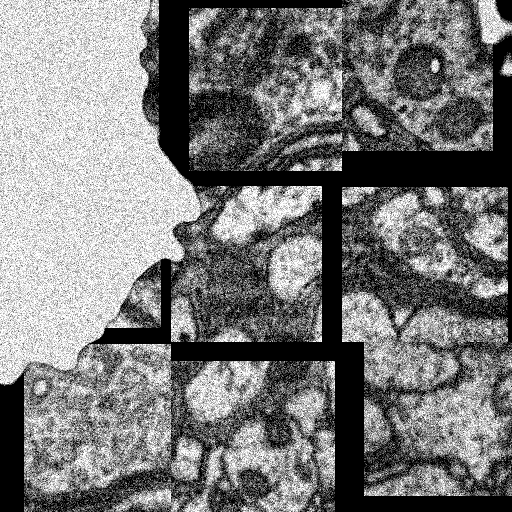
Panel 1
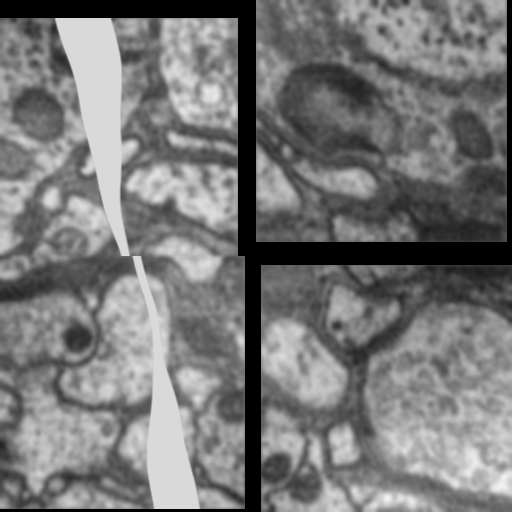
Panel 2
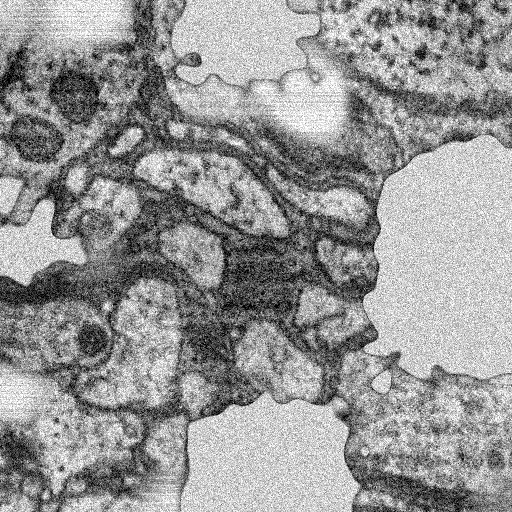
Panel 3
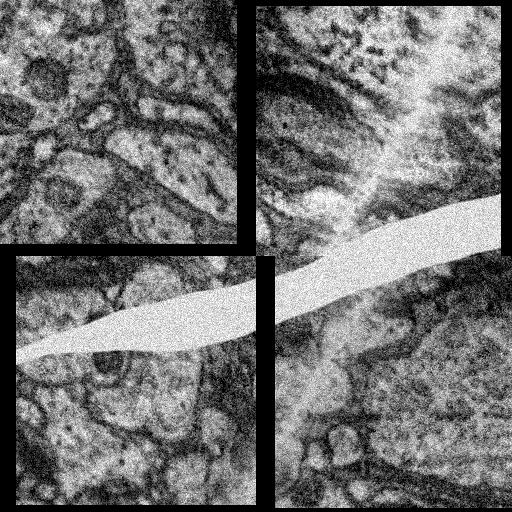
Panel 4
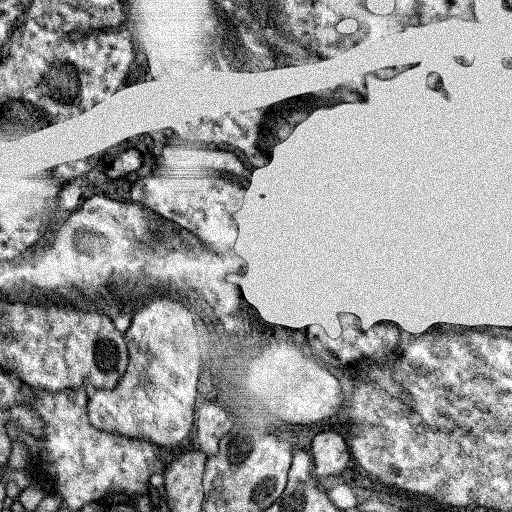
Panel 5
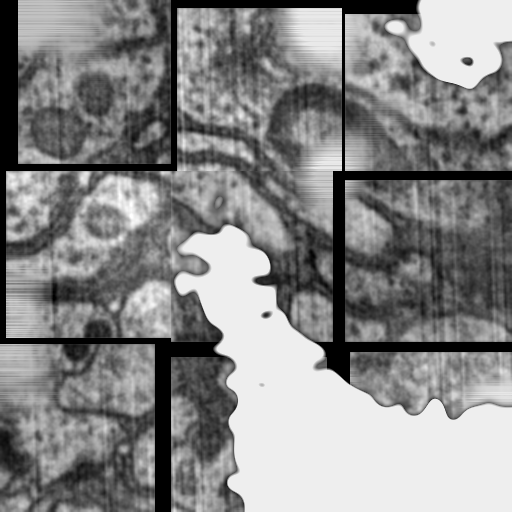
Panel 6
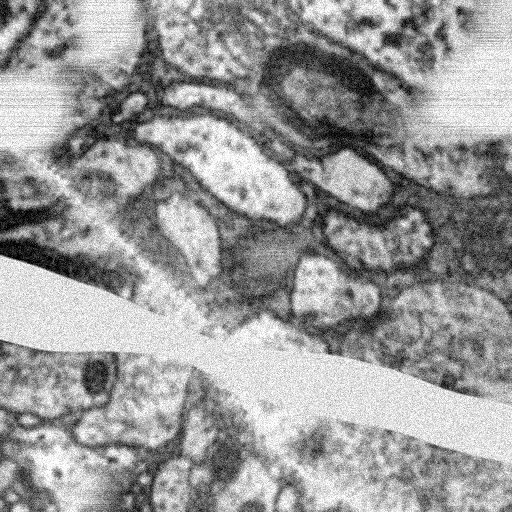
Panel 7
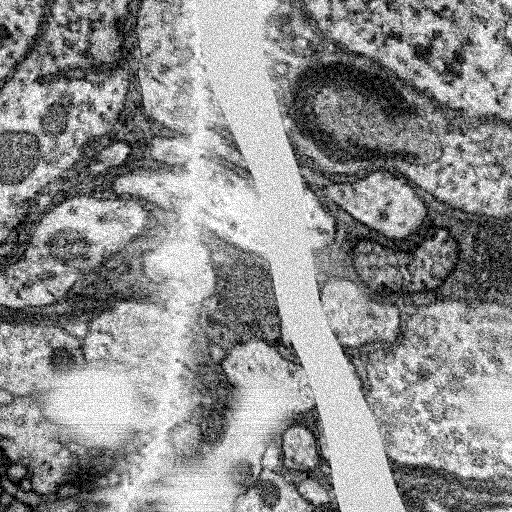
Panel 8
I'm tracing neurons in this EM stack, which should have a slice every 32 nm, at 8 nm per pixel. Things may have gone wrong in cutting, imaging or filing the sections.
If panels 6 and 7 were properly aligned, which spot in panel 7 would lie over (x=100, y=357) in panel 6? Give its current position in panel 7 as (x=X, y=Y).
(x=120, y=388)

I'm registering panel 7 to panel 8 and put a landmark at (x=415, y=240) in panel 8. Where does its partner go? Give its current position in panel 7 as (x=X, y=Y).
(x=390, y=218)

